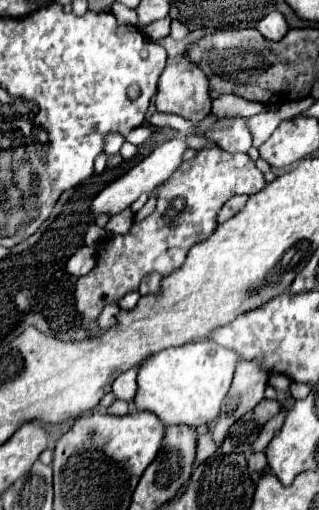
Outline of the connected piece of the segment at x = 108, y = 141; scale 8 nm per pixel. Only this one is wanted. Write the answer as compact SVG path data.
M109 133L109 137L105 137L105 153L107 155L115 155L115 153L119 153L119 149L121 149L121 145L123 145L123 137L117 133Z

